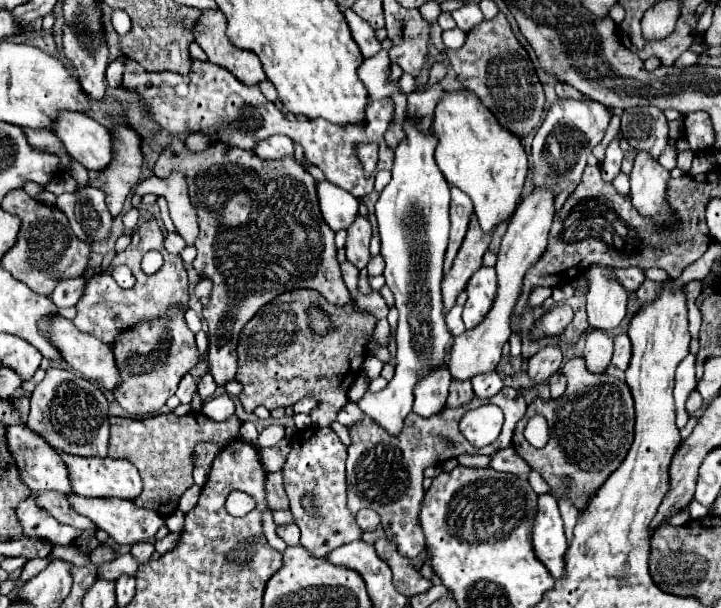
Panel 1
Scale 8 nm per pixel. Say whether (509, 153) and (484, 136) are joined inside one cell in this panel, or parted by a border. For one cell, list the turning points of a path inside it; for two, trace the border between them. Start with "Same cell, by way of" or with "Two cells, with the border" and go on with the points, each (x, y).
Same cell, by way of (500, 141)

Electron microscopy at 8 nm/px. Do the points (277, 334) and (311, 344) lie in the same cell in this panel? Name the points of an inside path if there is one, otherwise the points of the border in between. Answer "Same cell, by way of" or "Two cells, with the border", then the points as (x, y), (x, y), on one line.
Same cell, by way of (294, 339)

